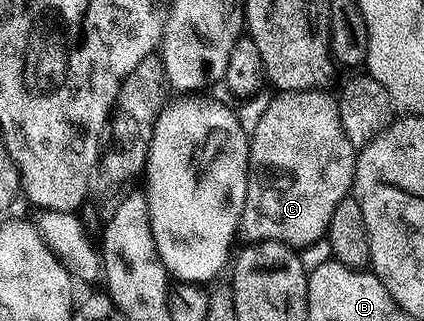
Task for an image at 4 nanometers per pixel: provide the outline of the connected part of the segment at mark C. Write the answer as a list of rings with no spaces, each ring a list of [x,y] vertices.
[[[324,89],[314,91],[281,91],[273,94],[268,100],[266,111],[262,113],[262,119],[258,127],[250,134],[248,145],[248,188],[246,189],[246,205],[240,214],[240,231],[248,243],[261,243],[262,241],[278,241],[293,249],[309,247],[314,241],[325,238],[330,225],[330,216],[334,213],[338,201],[349,198],[352,190],[352,178],[356,168],[357,148],[352,146],[350,137],[346,137],[346,129],[342,129],[342,117],[340,105],[335,98],[328,96]]]

